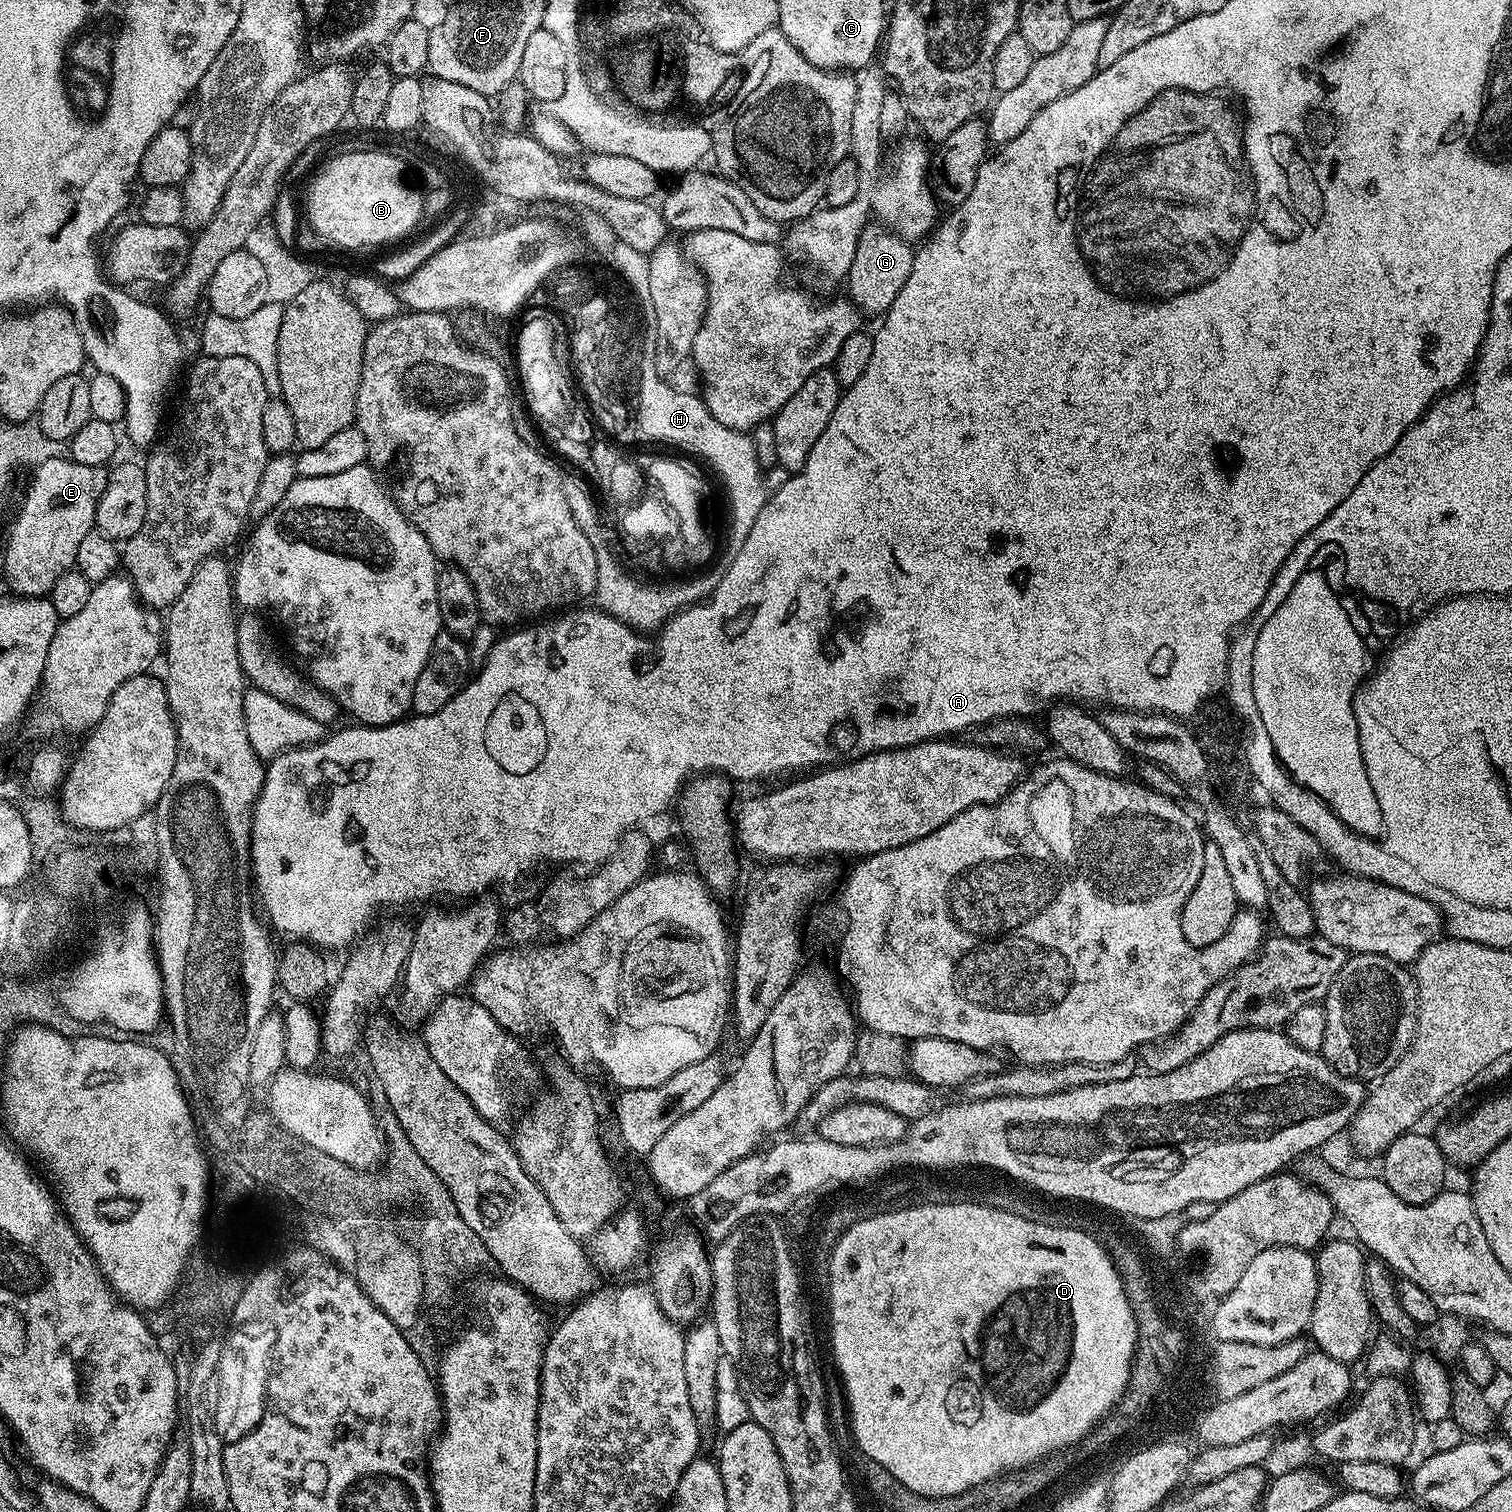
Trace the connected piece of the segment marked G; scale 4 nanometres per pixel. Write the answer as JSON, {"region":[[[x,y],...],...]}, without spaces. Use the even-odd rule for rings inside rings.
{"region":[[[869,222],[862,230],[858,238],[858,250],[854,250],[854,262],[850,266],[846,277],[848,284],[847,299],[860,309],[865,317],[883,317],[884,313],[890,310],[894,298],[898,298],[898,290],[906,286],[906,278],[910,278],[910,266],[914,266],[914,248],[909,241],[897,236],[891,228],[879,222]]]}

